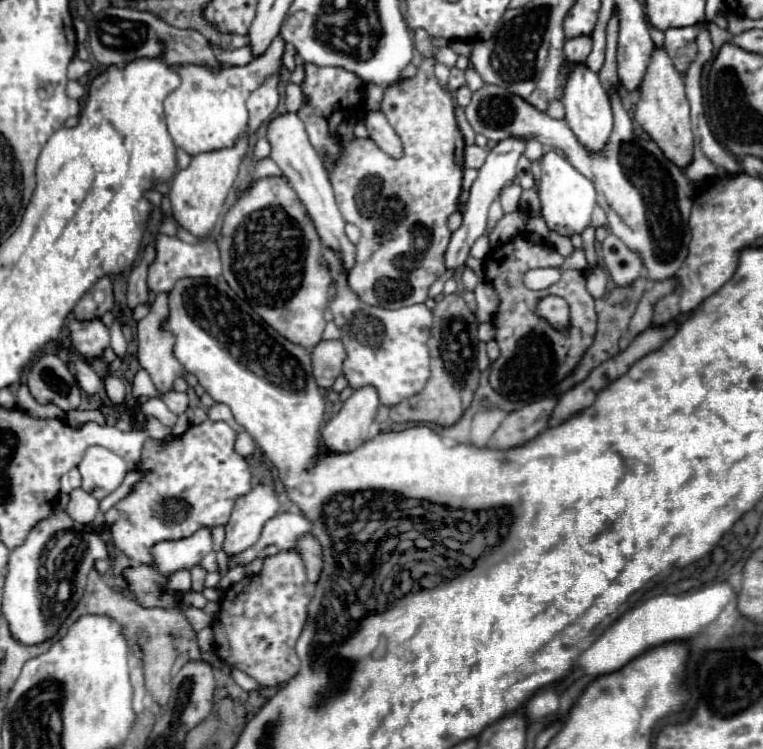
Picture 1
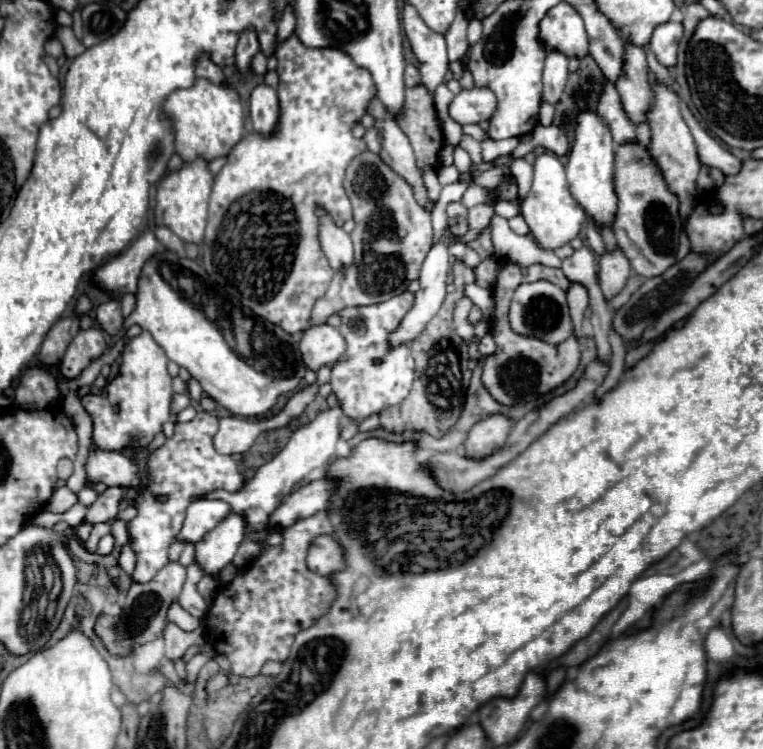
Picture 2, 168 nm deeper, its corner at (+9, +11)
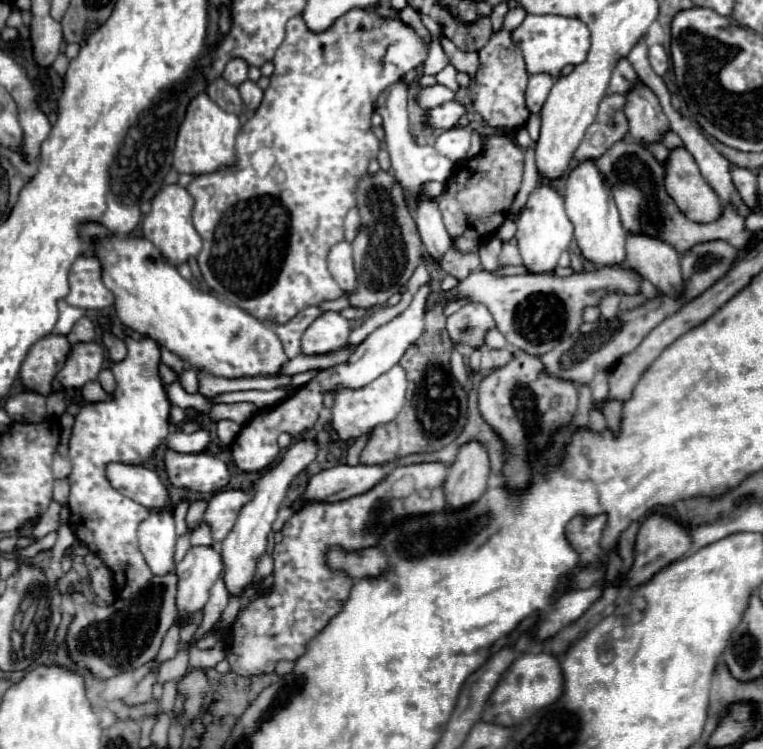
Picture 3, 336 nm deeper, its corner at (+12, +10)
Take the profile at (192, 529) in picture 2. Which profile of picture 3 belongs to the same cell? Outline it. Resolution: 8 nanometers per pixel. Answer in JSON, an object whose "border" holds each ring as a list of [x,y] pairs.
{"border":[[[219,491],[209,499],[201,523],[207,523],[211,527],[211,535],[215,541],[221,543],[227,537],[239,515],[239,509],[249,499],[251,495],[247,491]]]}

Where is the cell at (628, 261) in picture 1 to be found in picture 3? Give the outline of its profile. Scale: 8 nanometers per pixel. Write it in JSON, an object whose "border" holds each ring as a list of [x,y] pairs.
{"border":[[[615,291],[607,293],[607,295],[601,299],[599,309],[601,309],[601,315],[603,315],[605,319],[613,319],[613,317],[617,315],[617,311],[619,311],[619,299],[621,299],[621,295],[615,293]]]}

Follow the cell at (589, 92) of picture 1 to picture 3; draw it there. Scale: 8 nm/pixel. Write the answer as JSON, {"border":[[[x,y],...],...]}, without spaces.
{"border":[[[585,159],[569,171],[565,185],[565,211],[575,227],[575,241],[585,259],[599,267],[625,261],[625,231],[619,219],[619,211],[613,201],[613,191],[605,183],[595,159]]]}

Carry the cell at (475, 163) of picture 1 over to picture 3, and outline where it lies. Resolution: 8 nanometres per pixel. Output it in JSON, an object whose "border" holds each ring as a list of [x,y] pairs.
{"border":[[[465,127],[447,129],[435,141],[435,149],[453,161],[465,157],[465,153],[469,151],[469,145],[471,145],[471,131]]]}

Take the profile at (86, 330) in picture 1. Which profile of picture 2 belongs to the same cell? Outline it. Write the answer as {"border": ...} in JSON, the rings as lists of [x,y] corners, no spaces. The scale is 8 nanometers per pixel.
{"border":[[[96,326],[88,330],[80,330],[74,342],[68,346],[66,356],[60,364],[62,376],[68,380],[76,380],[82,374],[82,370],[90,366],[90,362],[102,356],[104,350],[106,350],[106,340],[102,330],[98,330]]]}

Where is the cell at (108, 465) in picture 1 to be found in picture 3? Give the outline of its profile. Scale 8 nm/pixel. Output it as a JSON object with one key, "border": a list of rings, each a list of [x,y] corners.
{"border":[[[109,463],[105,475],[119,493],[131,497],[133,501],[139,501],[145,507],[161,509],[169,505],[167,487],[161,483],[157,473],[143,465]]]}

